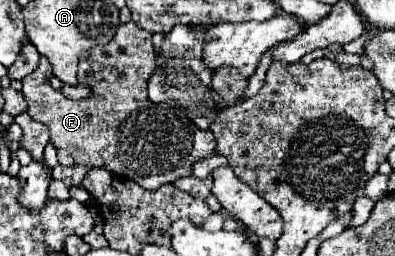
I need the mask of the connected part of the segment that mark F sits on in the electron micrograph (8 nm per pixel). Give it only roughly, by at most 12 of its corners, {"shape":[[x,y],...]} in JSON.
{"shape":[[152,33],[88,51],[66,99],[40,57],[28,115],[64,167],[156,191],[216,153],[210,129],[152,103]]}

